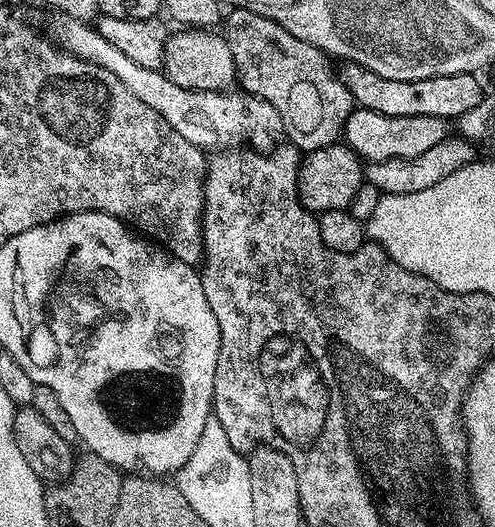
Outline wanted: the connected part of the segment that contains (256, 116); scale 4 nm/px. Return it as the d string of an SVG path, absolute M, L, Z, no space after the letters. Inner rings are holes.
M73 20L63 23L58 30L59 39L57 38L61 49L67 54L76 55L80 60L112 72L112 76L116 76L126 85L128 92L132 92L132 96L137 96L144 100L144 104L148 104L148 108L160 112L160 116L164 116L164 120L168 120L168 124L172 124L172 128L176 128L176 132L180 132L184 140L194 146L201 146L203 151L214 152L219 148L238 148L249 144L259 152L269 152L279 141L283 133L280 112L276 112L276 108L272 108L268 100L245 92L234 94L235 92L220 90L180 88L180 84L172 84L172 80L168 80L162 70L144 68L141 64L128 60L128 56L124 56L124 52L119 52L113 44L108 44L108 40L104 40L104 36L100 36L93 25Z

